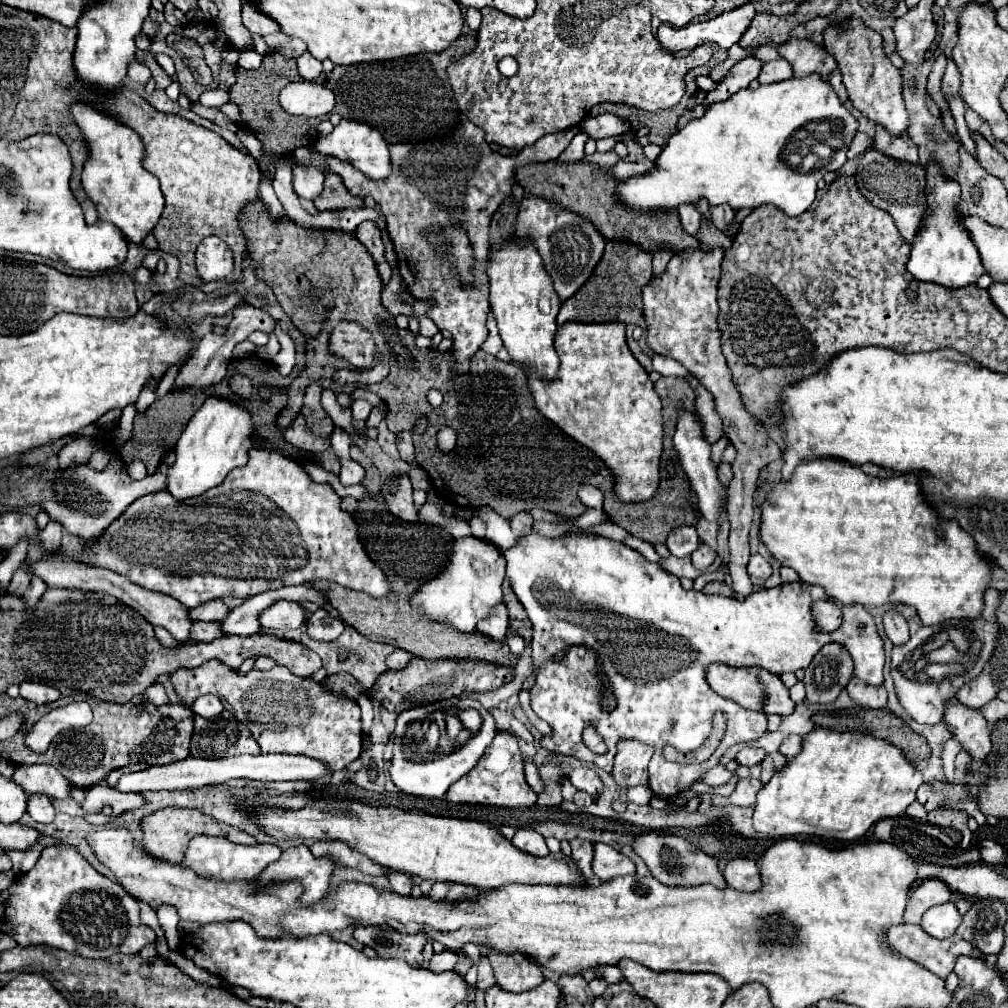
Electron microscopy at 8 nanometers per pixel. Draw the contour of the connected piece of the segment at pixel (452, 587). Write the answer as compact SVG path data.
M474 537L458 539L446 569L436 579L422 583L420 591L412 597L412 605L432 619L446 621L458 631L474 631L476 623L484 619L496 603L502 603L504 575L506 559L498 547Z

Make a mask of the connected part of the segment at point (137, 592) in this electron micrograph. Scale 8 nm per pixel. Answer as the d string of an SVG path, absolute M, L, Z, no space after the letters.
M44 557L40 561L36 561L34 565L30 565L32 575L44 579L48 583L48 587L58 587L58 589L82 589L82 591L100 591L100 593L108 593L116 599L120 599L122 603L126 603L128 607L132 607L134 611L138 611L148 623L152 625L160 625L164 629L168 629L178 641L188 641L190 635L190 619L188 619L188 609L176 601L170 595L162 595L162 593L154 593L148 591L136 583L132 583L128 577L118 575L110 569L102 569L102 567L92 567L92 565L84 565L78 561L72 561L70 557Z

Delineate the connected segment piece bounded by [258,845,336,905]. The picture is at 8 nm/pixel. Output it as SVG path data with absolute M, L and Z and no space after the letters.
M306 845L290 847L282 857L268 865L266 871L258 877L258 883L268 885L272 881L300 881L304 893L300 897L302 905L314 905L318 899L330 893L330 875L334 871L332 859L316 859Z

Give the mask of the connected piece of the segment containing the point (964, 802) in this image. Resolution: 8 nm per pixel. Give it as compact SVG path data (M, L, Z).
M924 783L918 791L916 791L916 799L924 805L926 811L932 811L940 805L952 807L952 809L962 809L966 811L970 817L974 817L978 821L978 825L984 825L986 817L982 815L982 811L978 809L976 799L966 799L966 787L962 785L952 785L952 783Z

